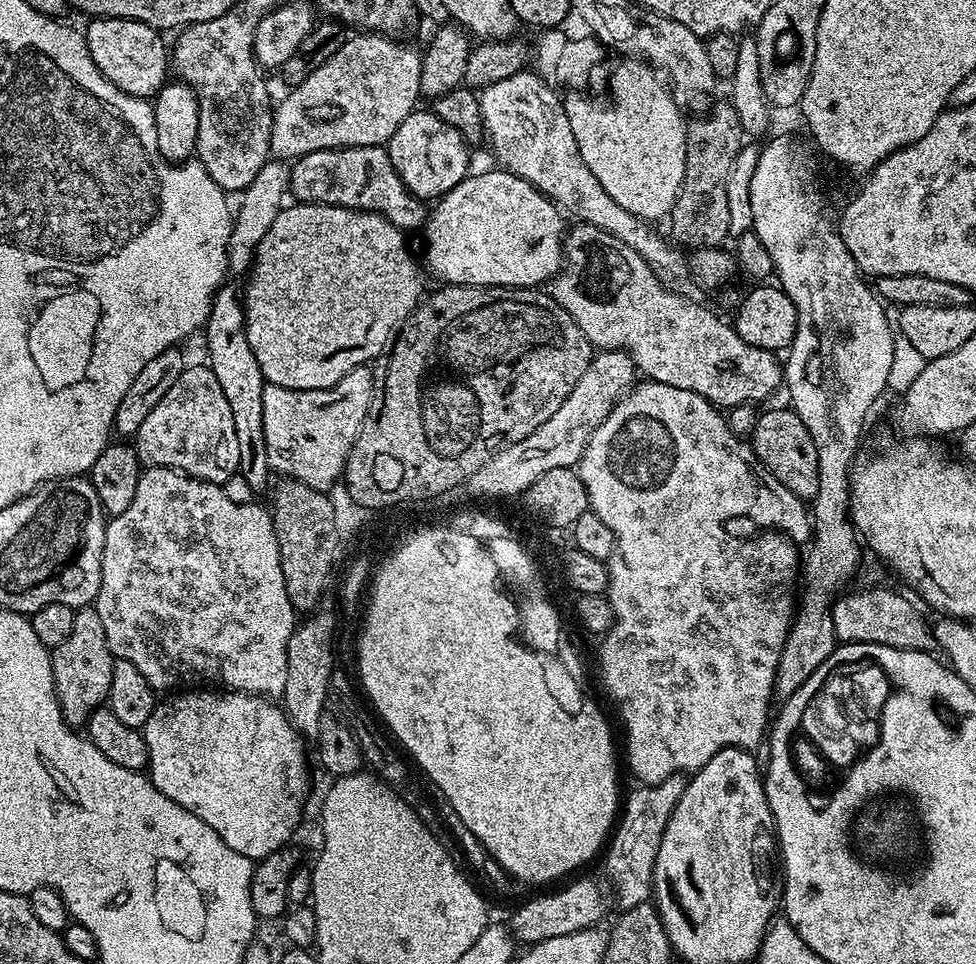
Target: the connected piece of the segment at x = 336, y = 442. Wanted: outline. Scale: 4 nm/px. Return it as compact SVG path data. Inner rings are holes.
M361 366L350 370L350 374L343 376L334 386L301 392L286 386L265 383L262 390L262 430L266 436L268 467L273 473L284 472L280 474L325 493L338 484L344 475L344 463L348 461L356 436L368 416L374 387L374 372L372 376L370 369L371 367Z

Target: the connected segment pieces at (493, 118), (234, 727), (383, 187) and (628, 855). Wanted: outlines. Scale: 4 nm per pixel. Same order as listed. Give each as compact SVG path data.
M532 70L502 78L502 82L479 89L482 132L486 140L488 136L492 156L500 163L497 165L503 171L533 184L569 217L576 216L572 218L598 226L606 230L606 234L614 234L614 238L626 242L630 250L642 254L642 258L662 280L687 281L690 273L685 257L680 257L675 252L677 249L667 239L664 241L649 221L639 220L634 214L622 210L622 206L618 206L606 190L602 190L594 174L590 174L590 166L582 162L578 142L574 142L574 130L570 130L570 118L566 118L561 93L556 92L559 91Z
M216 691L220 692L188 692L185 696L172 696L169 700L161 699L157 703L142 729L148 751L146 772L159 792L166 794L166 798L178 802L178 806L190 810L190 814L202 818L202 822L206 822L206 826L210 826L210 830L214 830L214 834L218 834L218 838L222 838L222 842L226 842L230 850L257 862L285 847L293 839L291 836L295 834L296 827L300 824L300 815L304 812L304 799L308 796L308 756L304 753L306 740L290 723L283 707L269 697L258 696L251 692Z
M384 146L327 148L301 156L291 165L288 186L301 204L337 204L358 212L376 212L405 234L421 229L427 219L425 203L400 181Z
M683 775L671 776L657 784L636 786L629 796L627 793L618 816L618 823L611 833L610 843L606 848L608 857L604 860L604 868L608 871L613 886L616 887L616 900L620 903L621 909L649 903L658 846L662 846L666 822L670 822L670 814L682 794L685 783Z

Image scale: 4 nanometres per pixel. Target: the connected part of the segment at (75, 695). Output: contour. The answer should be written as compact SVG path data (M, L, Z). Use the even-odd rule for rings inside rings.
M95 607L74 611L74 626L70 638L51 649L54 690L62 710L62 718L73 730L87 725L89 714L107 701L112 681L113 654L106 642L106 629L98 618Z

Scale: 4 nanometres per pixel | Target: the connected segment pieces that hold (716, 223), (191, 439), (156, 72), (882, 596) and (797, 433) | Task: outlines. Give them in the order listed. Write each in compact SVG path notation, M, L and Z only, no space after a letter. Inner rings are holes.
M731 103L719 104L707 114L697 115L693 119L696 121L688 124L686 174L670 213L671 239L677 245L685 244L688 250L714 248L729 239L730 206L726 206L726 178L730 178L730 166L734 166L734 158L740 153L746 134Z
M185 367L178 380L163 394L162 400L147 414L146 420L136 430L134 447L137 458L144 466L174 468L177 472L221 486L226 478L237 475L240 459L238 434L234 434L234 414L230 414L230 402L226 402L226 394L222 394L222 386L218 386L218 378L214 378L211 368Z
M92 18L87 24L88 28L83 29L84 40L94 66L102 70L104 77L128 96L155 97L170 76L170 52L166 44L164 48L165 37L142 22L130 22L126 18Z
M864 588L861 592L852 592L849 596L841 595L832 605L832 621L836 631L837 641L845 644L881 644L895 648L915 648L928 650L934 644L934 632L926 621L920 617L920 612L900 592L892 588Z
M791 408L770 410L756 422L752 436L752 449L764 468L774 474L778 482L786 486L795 496L803 500L811 500L818 490L818 458L817 447L810 437L810 432L802 423L802 418Z

